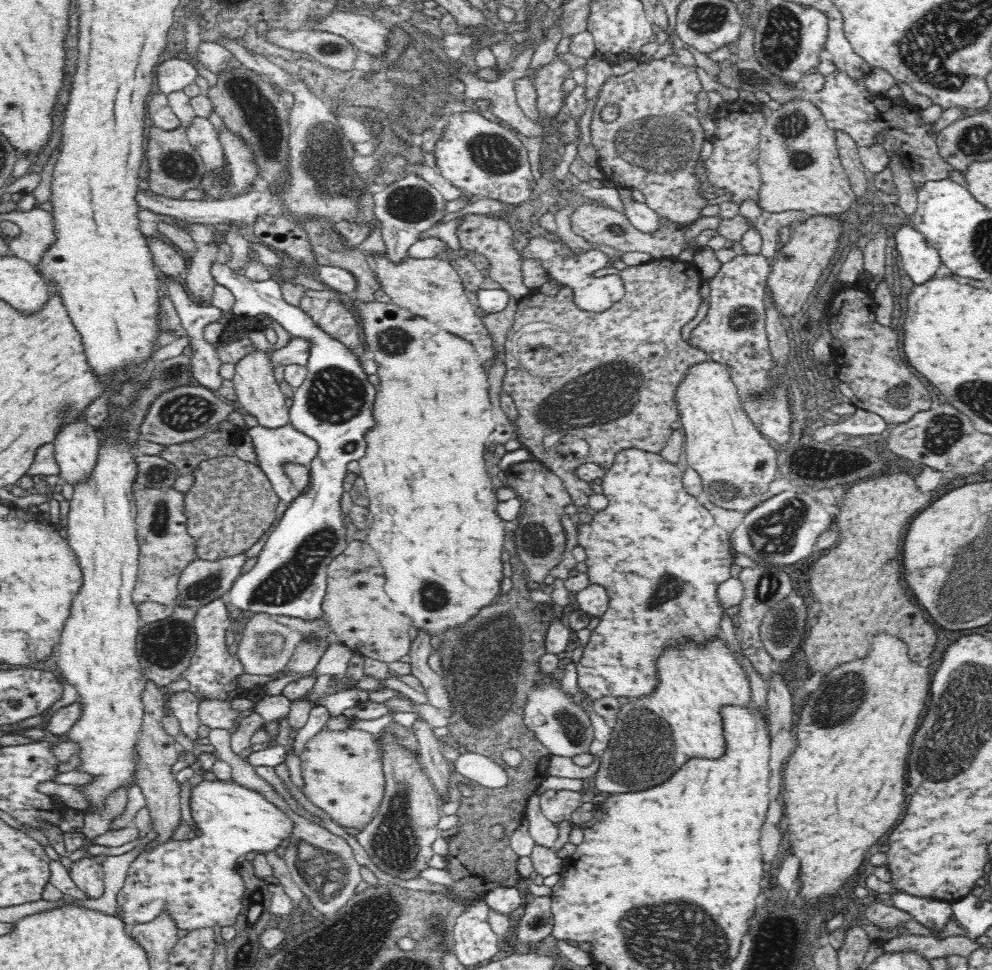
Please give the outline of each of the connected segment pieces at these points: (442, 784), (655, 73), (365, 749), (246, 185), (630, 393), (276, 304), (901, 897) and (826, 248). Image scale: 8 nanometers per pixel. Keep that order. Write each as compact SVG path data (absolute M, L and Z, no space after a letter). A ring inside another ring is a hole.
M418 715L413 722L414 736L418 741L418 756L420 756L421 764L434 785L434 788L442 798L448 798L448 782L450 782L450 767L442 754L442 745L440 739L434 735L432 728L423 718Z
M672 54L652 62L642 62L624 76L612 75L597 95L598 102L590 126L592 144L600 155L597 164L606 178L621 188L637 188L644 194L647 206L658 216L686 226L700 218L701 209L707 206L706 200L698 197L702 183L699 176L694 174L694 166L698 166L697 159L706 141L696 116L696 97L703 90L697 69L696 65L681 64L678 57ZM608 106L618 106L619 109L619 118L610 123L602 119L602 110Z
M326 725L312 736L298 754L303 786L299 789L316 808L326 813L338 826L362 829L373 819L383 799L385 774L378 735L350 725L332 730Z
M226 121L216 132L223 149L224 168L220 172L209 169L204 174L198 186L203 194L202 199L218 200L250 192L259 176L254 151L242 137L229 129Z
M652 259L642 264L635 266L625 266L624 269L614 267L606 267L597 270L598 277L607 277L610 274L616 274L624 281L625 295L614 306L608 308L604 312L588 312L578 309L574 305L574 295L572 289L568 286L560 286L558 294L548 296L540 292L534 291L526 297L522 297L517 301L516 312L514 312L514 324L507 334L507 355L504 356L504 364L507 365L507 371L504 372L502 382L503 390L513 398L518 415L512 419L512 426L515 430L515 438L525 445L536 461L540 461L544 466L547 466L556 476L560 477L562 484L572 503L578 506L584 506L587 503L588 496L592 494L590 484L578 479L574 475L574 464L572 462L563 462L558 460L554 453L551 452L551 446L563 440L568 433L573 434L575 438L582 438L586 440L589 446L589 451L584 458L582 457L582 464L584 462L593 462L602 469L606 470L612 466L616 452L624 450L624 448L638 448L646 452L657 453L673 433L670 429L672 422L678 420L678 409L674 403L674 388L678 386L678 382L686 376L688 368L692 364L698 364L708 359L708 354L700 348L689 344L682 337L682 326L688 324L700 310L700 306L704 303L702 295L700 295L700 286L704 278L701 276L699 268L694 262L683 262L674 259Z
M219 258L210 264L210 273L216 284L220 284L232 293L235 298L232 307L233 314L237 318L255 317L257 314L268 314L277 320L289 334L296 337L309 338L313 342L310 350L310 358L307 364L307 377L304 382L294 390L292 404L288 408L288 424L302 434L314 439L317 444L316 456L308 465L310 471L310 484L308 488L298 494L280 516L278 524L270 532L264 544L258 561L252 570L242 574L234 582L227 594L230 604L241 611L250 613L264 613L274 617L284 616L303 622L316 622L324 620L322 604L327 592L328 564L336 559L347 547L346 526L341 511L341 498L343 495L342 484L348 470L346 465L352 460L359 461L365 455L367 449L364 434L372 428L374 417L372 417L372 404L376 398L376 386L368 382L368 376L360 367L360 362L346 346L338 339L334 339L324 333L320 327L315 326L313 318L297 306L290 305L284 301L280 293L279 281L267 279L264 281L252 281L243 273L234 272L226 262Z
M902 893L893 894L892 900L896 908L907 912L916 922L920 922L934 933L936 938L942 939L940 933L953 917L948 901L925 899Z
M826 215L813 216L793 228L786 243L781 243L777 256L771 263L771 271L766 278L766 288L770 291L772 307L789 322L804 306L812 288L816 286L822 270L828 266L836 252L838 238L842 234L842 222Z

